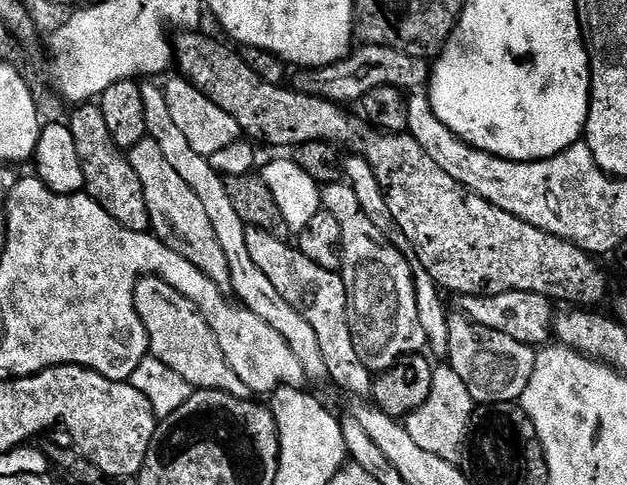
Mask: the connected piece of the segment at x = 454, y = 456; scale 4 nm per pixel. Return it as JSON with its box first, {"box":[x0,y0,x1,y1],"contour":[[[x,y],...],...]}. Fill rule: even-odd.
{"box":[405,366,476,465],"contour":[[[450,366],[436,367],[429,398],[405,417],[409,438],[413,438],[413,442],[428,454],[437,454],[437,458],[445,458],[445,462],[458,465],[463,454],[463,441],[467,438],[467,427],[476,407],[475,399],[469,394],[469,386],[461,382],[457,370]]]}

